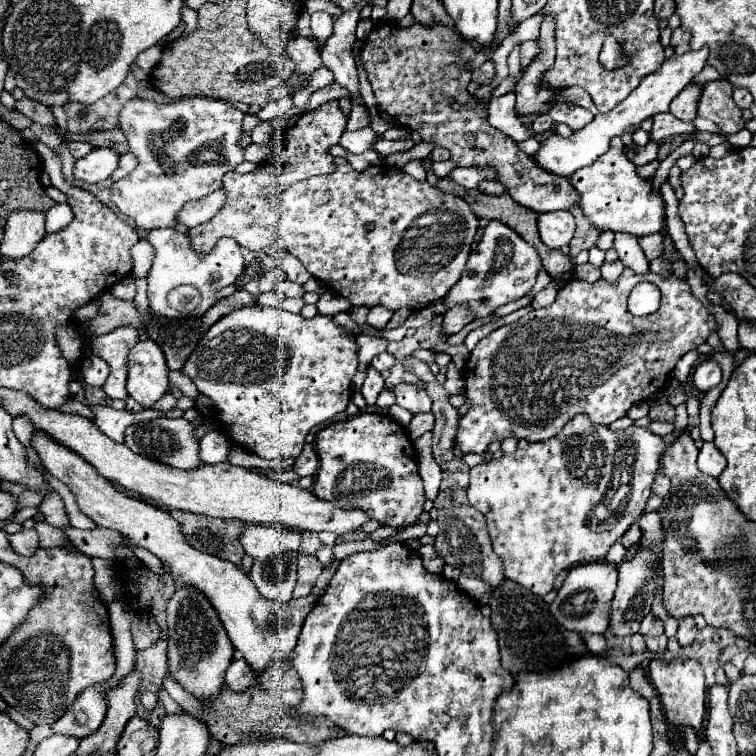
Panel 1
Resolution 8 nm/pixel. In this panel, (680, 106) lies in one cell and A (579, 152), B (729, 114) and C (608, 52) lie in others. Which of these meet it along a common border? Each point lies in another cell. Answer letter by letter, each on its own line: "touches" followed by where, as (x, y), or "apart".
A: touches (677, 94)
B: touches (698, 99)
C: apart

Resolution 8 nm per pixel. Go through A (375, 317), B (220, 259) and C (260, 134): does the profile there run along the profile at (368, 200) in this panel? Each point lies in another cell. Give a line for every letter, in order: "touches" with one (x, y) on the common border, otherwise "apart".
A: touches (382, 307)
B: apart
C: apart

